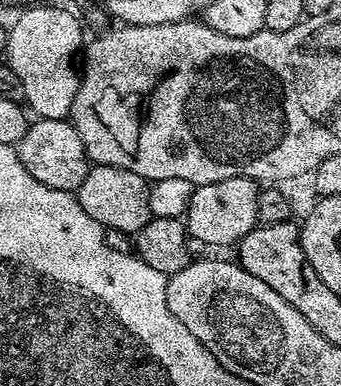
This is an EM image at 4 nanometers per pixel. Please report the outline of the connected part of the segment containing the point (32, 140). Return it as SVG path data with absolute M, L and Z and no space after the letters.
M35 118L22 140L17 143L16 150L20 157L20 165L24 165L24 169L28 169L28 173L36 177L36 181L40 181L40 185L48 185L48 189L78 192L92 166L89 157L86 156L84 141L80 141L80 133L76 133L69 118Z

